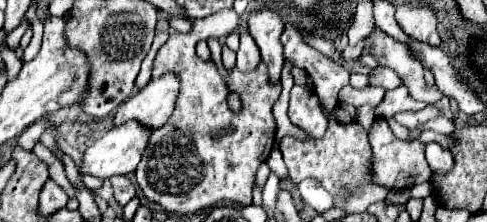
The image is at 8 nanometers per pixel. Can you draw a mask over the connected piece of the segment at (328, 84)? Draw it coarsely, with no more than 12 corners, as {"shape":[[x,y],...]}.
{"shape":[[293,25],[281,35],[285,59],[305,69],[331,111],[349,71],[309,47]]}

